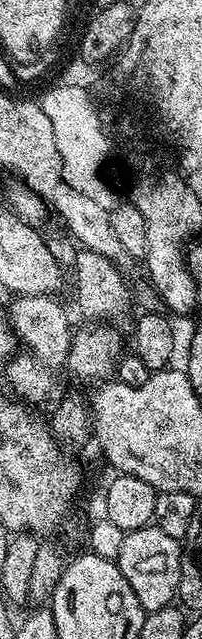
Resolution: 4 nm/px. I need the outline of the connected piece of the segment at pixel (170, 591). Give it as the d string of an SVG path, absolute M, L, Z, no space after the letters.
M154 524L126 531L125 544L121 544L117 565L121 576L129 580L129 588L133 588L133 596L137 596L144 612L163 610L176 601L181 580L182 555L180 539L165 536L165 532L161 532L161 528Z

